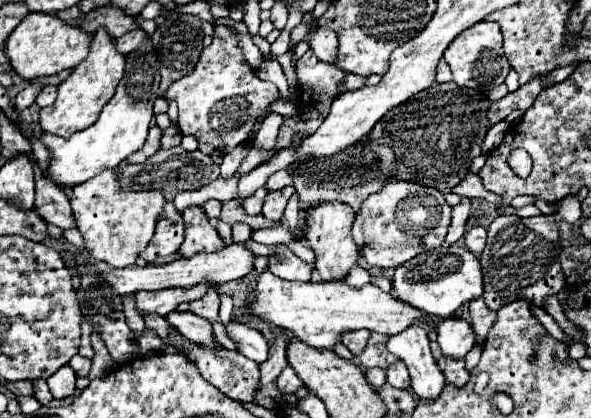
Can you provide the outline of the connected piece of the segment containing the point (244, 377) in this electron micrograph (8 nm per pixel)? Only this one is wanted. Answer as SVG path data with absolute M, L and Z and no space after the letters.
M144 315L144 321L146 321L146 327L150 331L154 331L164 345L172 343L174 347L178 347L182 353L186 353L194 363L196 367L200 369L202 377L206 381L210 381L216 389L220 389L224 395L228 395L230 399L236 399L236 401L254 401L254 395L260 387L260 365L246 359L244 355L236 353L236 351L228 351L224 347L218 347L218 349L210 349L210 347L202 347L200 343L192 343L192 341L186 341L186 337L182 337L180 333L174 333L172 325L160 317L160 315Z

